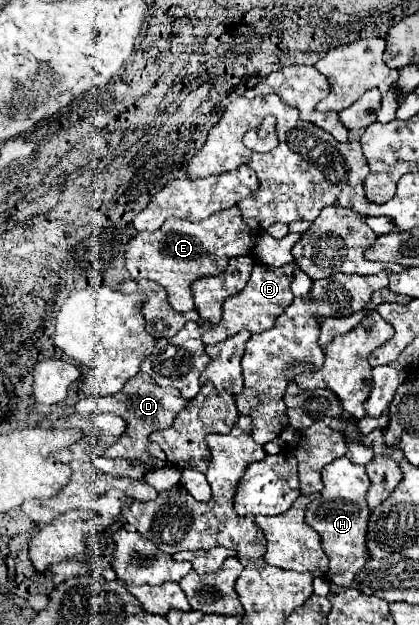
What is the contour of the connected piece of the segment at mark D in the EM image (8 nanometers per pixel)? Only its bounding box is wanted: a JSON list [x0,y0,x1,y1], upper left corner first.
[90,373,188,469]

